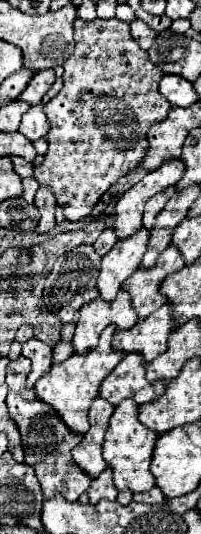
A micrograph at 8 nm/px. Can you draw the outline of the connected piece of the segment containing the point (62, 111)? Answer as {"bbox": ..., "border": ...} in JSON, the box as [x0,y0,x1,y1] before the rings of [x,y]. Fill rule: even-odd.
{"bbox":[35,17,171,221],"border":[[[97,17],[97,19],[93,19],[93,21],[75,19],[75,51],[73,51],[73,55],[65,61],[63,69],[65,69],[65,73],[63,73],[63,89],[59,91],[57,97],[53,97],[49,103],[43,105],[43,111],[45,111],[47,119],[49,119],[49,125],[51,125],[49,133],[45,135],[45,139],[49,141],[49,149],[47,149],[47,153],[45,153],[45,161],[43,161],[39,167],[35,167],[35,179],[37,179],[41,185],[47,185],[47,187],[55,193],[57,203],[63,207],[63,215],[65,215],[69,221],[79,221],[79,219],[91,215],[91,211],[93,211],[95,203],[99,201],[99,197],[101,197],[121,175],[125,175],[125,173],[131,171],[131,169],[137,169],[137,165],[139,165],[139,161],[143,159],[145,149],[147,149],[147,139],[145,139],[145,137],[147,137],[149,127],[151,127],[153,123],[157,123],[157,121],[163,121],[163,119],[167,117],[171,105],[169,105],[169,103],[165,101],[165,97],[157,91],[163,73],[149,61],[147,51],[143,51],[143,49],[133,41],[133,37],[131,37],[131,33],[129,33],[129,23],[119,21],[117,17],[113,17],[113,19],[99,19],[99,17]]]}

